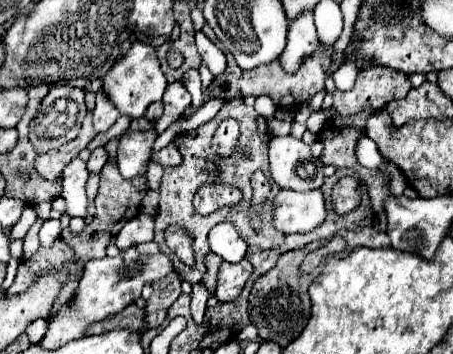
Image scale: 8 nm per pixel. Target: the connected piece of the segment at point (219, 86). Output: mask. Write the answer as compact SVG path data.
M318 45L316 53L312 53L306 61L302 61L300 69L296 73L286 73L280 65L280 61L272 61L268 65L262 65L258 69L252 69L252 71L242 71L234 57L230 53L224 53L226 59L228 59L228 67L222 75L214 77L212 85L208 87L206 95L208 99L238 99L238 97L260 97L260 95L268 95L274 105L278 109L298 109L298 105L302 105L306 99L310 99L314 93L318 91L324 91L326 89L326 77L330 73L330 63L334 59L334 47L324 47L324 45Z

